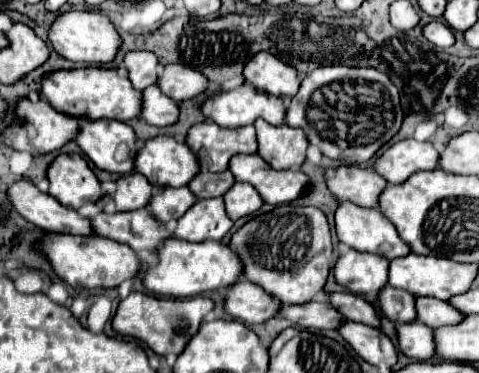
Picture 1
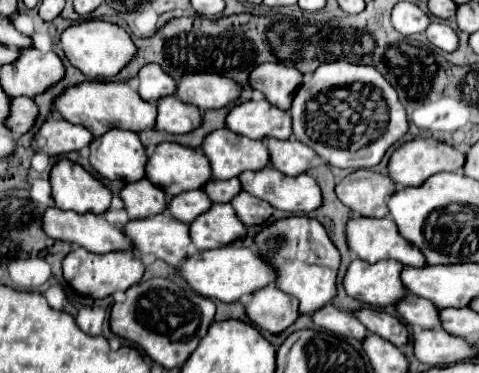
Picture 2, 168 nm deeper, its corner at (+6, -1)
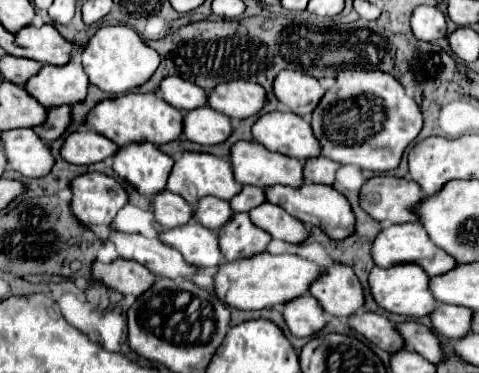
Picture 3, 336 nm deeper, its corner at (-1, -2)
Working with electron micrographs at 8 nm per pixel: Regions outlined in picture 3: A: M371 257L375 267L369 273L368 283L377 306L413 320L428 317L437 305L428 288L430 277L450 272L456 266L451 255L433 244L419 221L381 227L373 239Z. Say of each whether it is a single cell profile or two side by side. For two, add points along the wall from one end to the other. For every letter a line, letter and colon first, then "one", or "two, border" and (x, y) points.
A: two, border (375, 265), (389, 267), (399, 263), (414, 262), (430, 276)

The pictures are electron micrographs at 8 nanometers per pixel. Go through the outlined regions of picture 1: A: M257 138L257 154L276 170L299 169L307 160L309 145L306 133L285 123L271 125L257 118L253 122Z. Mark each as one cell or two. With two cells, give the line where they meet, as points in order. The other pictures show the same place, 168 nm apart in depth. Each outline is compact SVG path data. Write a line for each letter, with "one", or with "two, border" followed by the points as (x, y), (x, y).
A: one

